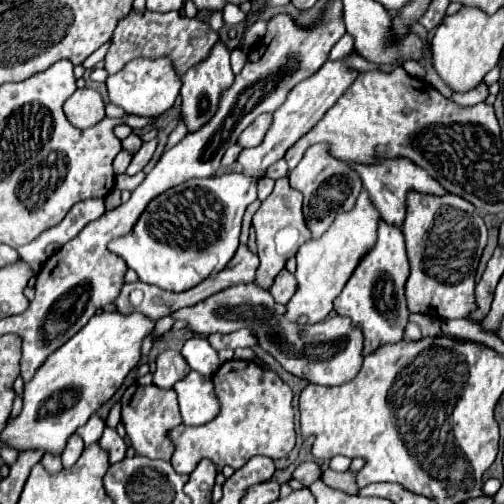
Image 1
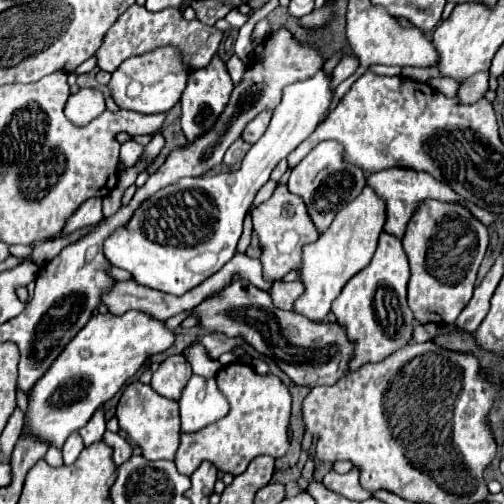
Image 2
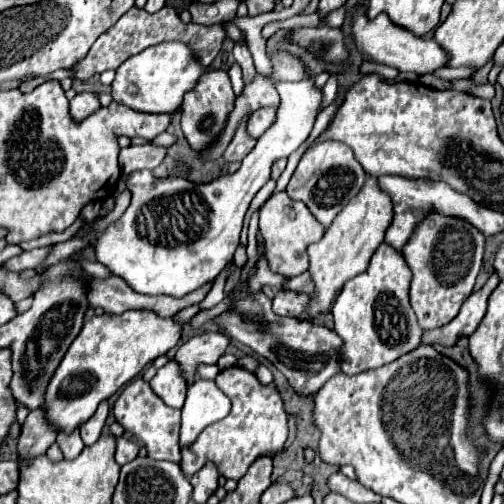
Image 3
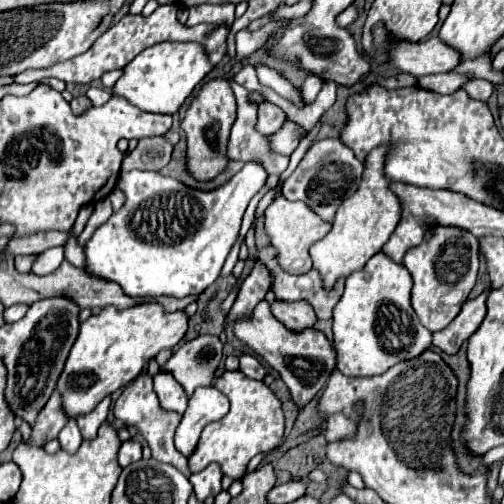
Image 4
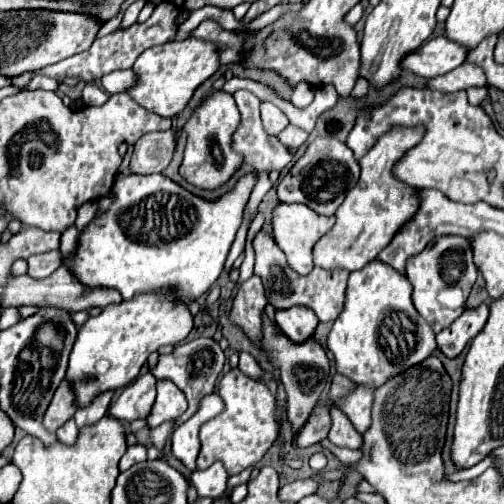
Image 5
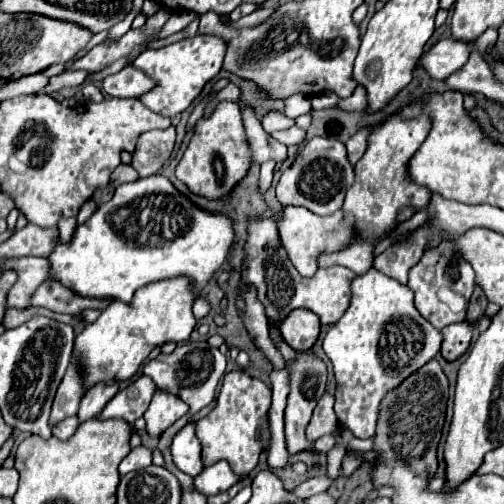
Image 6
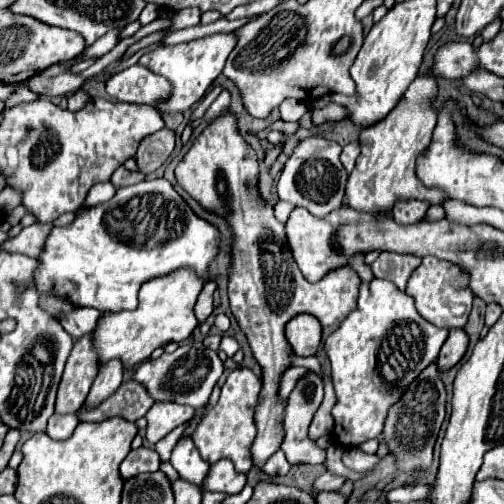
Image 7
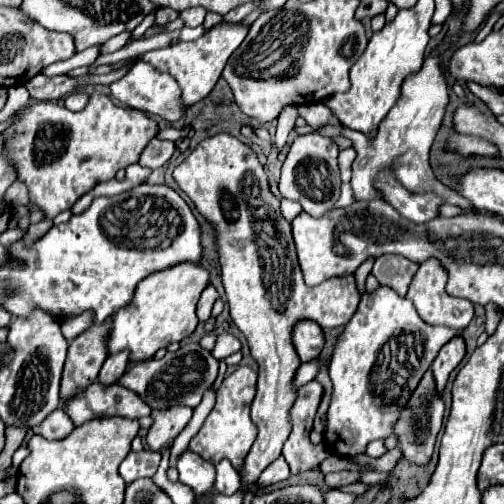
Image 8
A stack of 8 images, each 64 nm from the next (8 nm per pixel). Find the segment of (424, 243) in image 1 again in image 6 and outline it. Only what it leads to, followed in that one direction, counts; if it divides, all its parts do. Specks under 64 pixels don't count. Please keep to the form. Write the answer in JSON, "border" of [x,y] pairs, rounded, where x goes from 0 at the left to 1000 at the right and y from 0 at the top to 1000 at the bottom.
{"border":[[[877,476],[865,492],[849,492],[833,520],[813,532],[813,556],[810,567],[821,575],[821,603],[825,615],[865,651],[877,655],[889,643],[913,639],[925,631],[929,595],[940,575],[940,536],[937,528],[905,500],[905,508],[893,508],[873,488],[901,488],[897,476]]]}

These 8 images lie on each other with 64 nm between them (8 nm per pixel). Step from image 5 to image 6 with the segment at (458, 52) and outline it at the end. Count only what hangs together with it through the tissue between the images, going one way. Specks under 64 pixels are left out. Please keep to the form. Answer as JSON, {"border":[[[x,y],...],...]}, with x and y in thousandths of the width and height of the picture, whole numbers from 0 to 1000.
{"border":[[[873,79],[849,103],[829,115],[829,131],[865,159],[889,155],[897,143],[917,135],[929,119],[929,87],[909,79]]]}

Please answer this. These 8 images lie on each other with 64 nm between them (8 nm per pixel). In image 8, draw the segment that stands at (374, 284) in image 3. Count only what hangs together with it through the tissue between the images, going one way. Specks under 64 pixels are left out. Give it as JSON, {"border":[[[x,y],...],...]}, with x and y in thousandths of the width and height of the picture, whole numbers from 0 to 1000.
{"border":[[[750,567],[742,579],[722,579],[698,635],[667,671],[655,750],[663,762],[659,798],[651,810],[651,849],[643,881],[675,905],[706,905],[726,893],[726,881],[778,861],[778,833],[810,798],[813,778],[853,730],[873,690],[917,655],[845,643],[817,595],[786,587],[770,567]]]}

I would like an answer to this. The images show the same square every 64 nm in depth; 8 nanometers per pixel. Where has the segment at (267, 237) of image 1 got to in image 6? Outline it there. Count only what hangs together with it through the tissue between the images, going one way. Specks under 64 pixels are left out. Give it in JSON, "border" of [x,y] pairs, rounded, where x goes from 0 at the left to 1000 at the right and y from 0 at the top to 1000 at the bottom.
{"border":[[[567,409],[552,440],[552,464],[583,532],[599,548],[623,548],[631,536],[627,512],[635,500],[663,500],[698,480],[698,433],[683,429],[679,417],[663,421],[659,429],[627,429],[623,421],[611,421],[611,413]]]}

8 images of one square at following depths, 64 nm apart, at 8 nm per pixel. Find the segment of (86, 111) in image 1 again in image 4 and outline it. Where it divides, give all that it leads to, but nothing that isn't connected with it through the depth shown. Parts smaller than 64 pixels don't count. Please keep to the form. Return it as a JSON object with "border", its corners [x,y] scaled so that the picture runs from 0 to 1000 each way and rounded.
{"border":[[[155,190],[155,194],[147,194],[147,198],[139,202],[139,210],[143,210],[143,222],[147,222],[151,230],[159,230],[159,226],[167,226],[171,218],[183,214],[183,202],[179,202],[175,190]]]}

